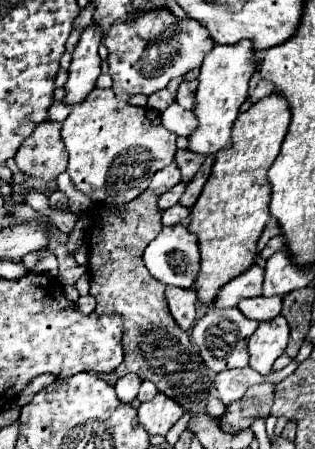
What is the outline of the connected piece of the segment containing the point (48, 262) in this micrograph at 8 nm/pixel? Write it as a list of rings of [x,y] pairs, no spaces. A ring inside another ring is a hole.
[[[42,249],[36,252],[40,256],[39,262],[31,269],[32,273],[44,273],[51,277],[58,275],[58,262],[49,249]]]

